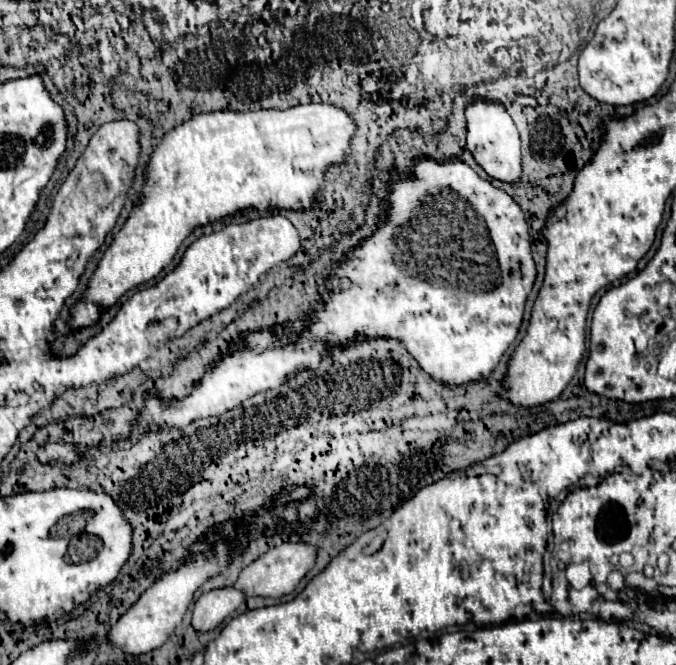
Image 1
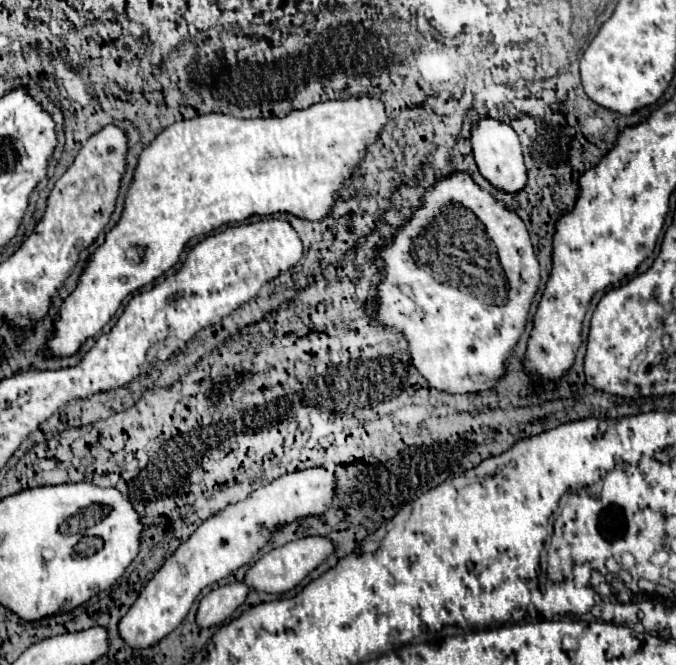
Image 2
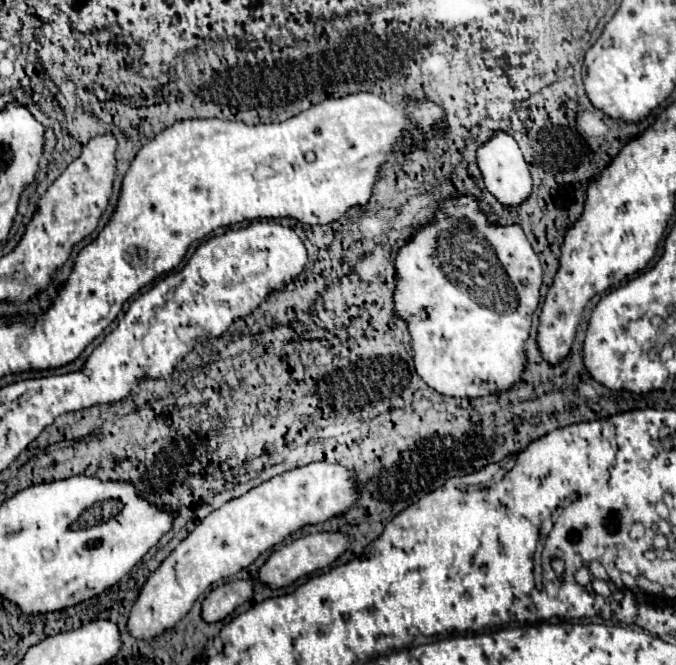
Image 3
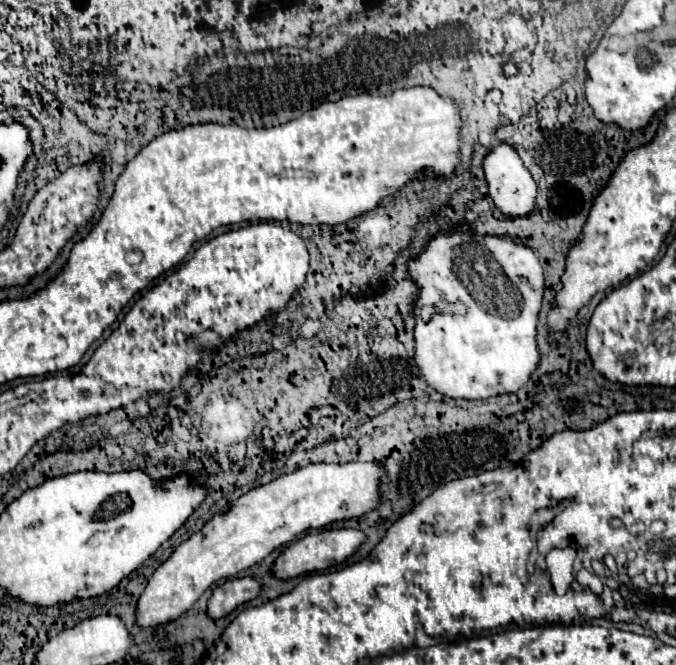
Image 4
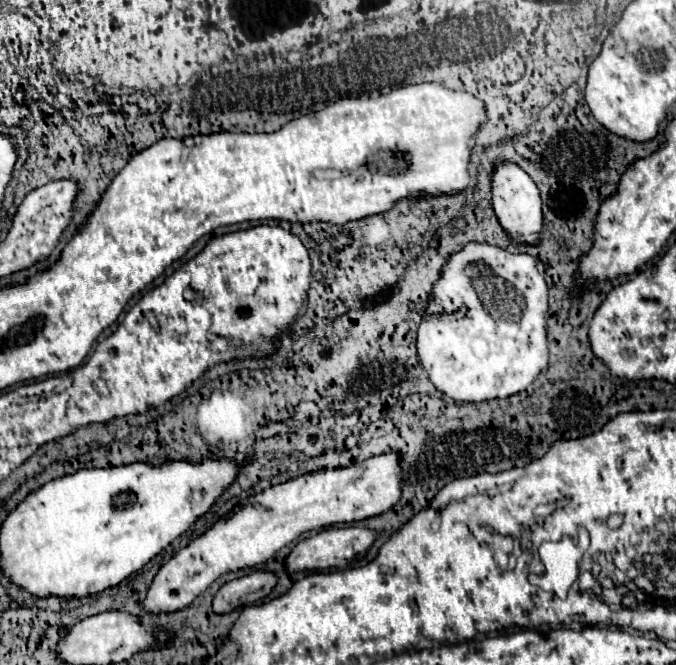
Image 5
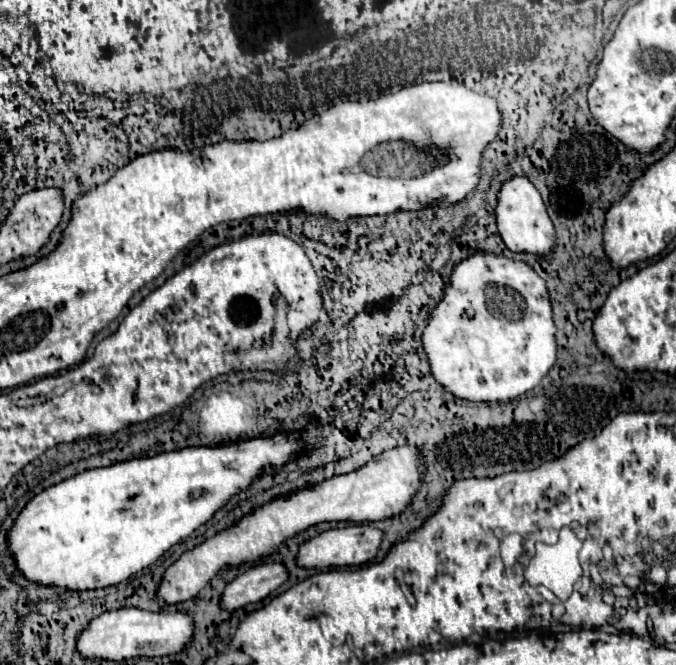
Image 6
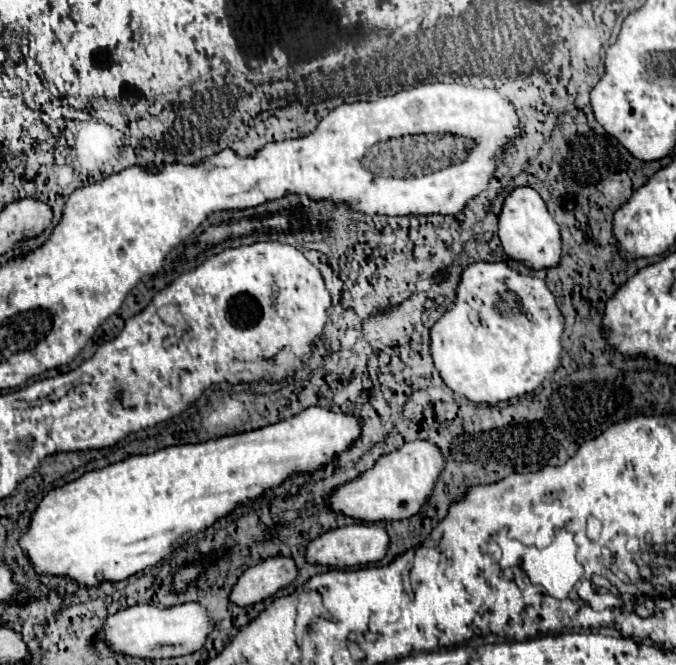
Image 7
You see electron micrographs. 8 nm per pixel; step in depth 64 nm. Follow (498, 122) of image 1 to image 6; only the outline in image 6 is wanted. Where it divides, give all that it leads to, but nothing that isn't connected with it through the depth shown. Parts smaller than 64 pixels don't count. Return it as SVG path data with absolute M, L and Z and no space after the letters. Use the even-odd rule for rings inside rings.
M512 176L502 182L500 192L498 192L496 218L498 218L498 232L504 240L504 244L512 252L532 252L532 254L544 256L554 248L552 220L546 214L540 192L526 176Z

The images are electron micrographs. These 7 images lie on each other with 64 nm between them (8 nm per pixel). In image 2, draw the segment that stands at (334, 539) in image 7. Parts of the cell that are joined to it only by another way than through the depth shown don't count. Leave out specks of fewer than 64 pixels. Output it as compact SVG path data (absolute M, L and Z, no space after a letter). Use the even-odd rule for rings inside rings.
M308 536L302 540L288 542L280 548L266 552L252 568L246 570L242 582L256 592L268 592L268 594L288 592L296 588L320 562L324 562L332 554L332 550L334 550L334 544L328 538L320 538L320 536Z

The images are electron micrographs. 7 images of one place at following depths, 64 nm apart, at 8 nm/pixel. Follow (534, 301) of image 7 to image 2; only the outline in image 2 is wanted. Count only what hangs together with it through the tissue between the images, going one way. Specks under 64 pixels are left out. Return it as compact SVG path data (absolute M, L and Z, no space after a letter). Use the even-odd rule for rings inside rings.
M452 172L450 176L436 180L428 190L424 190L424 202L422 202L422 206L412 214L412 218L410 218L404 226L400 226L400 228L388 238L388 244L376 248L376 256L382 258L384 268L382 268L382 280L376 284L376 292L378 292L376 298L370 298L370 300L364 302L364 306L362 306L364 312L368 314L368 318L374 318L378 324L386 326L386 328L392 330L392 332L404 334L404 338L408 340L410 356L412 356L412 360L414 360L418 372L428 380L428 384L430 384L432 388L438 388L438 390L444 390L444 392L452 392L452 394L478 392L478 390L488 390L488 388L492 388L492 386L496 384L496 378L500 378L500 376L504 374L506 356L510 354L510 350L516 346L518 338L520 338L522 332L524 332L524 326L526 326L526 320L528 320L528 308L530 308L530 302L532 302L532 298L534 298L534 294L536 294L536 290L538 290L538 282L540 282L540 266L538 266L538 260L536 260L536 256L534 256L534 250L532 250L532 244L530 244L530 236L528 236L528 230L526 230L522 218L520 218L514 210L510 210L502 200L496 200L488 190L480 188L480 184L474 182L474 178L472 178L468 172ZM460 206L464 206L464 208L460 208ZM442 208L444 208L444 212L438 213L438 210L442 210ZM468 210L472 210L472 212L468 212ZM474 212L476 212L476 214L474 214ZM476 216L478 216L480 220L476 220ZM434 218L436 218L436 220L434 220ZM480 222L482 222L482 228L480 228ZM428 224L432 224L432 228L428 228L428 232L422 232ZM484 226L486 226L486 232L484 232ZM420 232L422 232L422 234L420 234ZM418 234L420 234L420 240L416 240L416 252L412 252L412 248L414 248L414 238L416 238ZM488 236L490 236L490 240L488 240ZM492 242L494 242L496 246L494 246ZM496 250L498 250L498 256L500 256L500 258L496 256ZM412 256L416 256L416 264L428 266L428 268L434 272L434 278L436 278L436 280L432 280L432 272L428 272L428 268L416 266ZM500 264L502 264L502 268L500 268ZM504 276L506 276L508 282L504 280ZM438 280L440 280L440 282L438 282ZM508 288L510 288L510 290L508 290ZM506 292L508 292L508 296L506 296ZM504 296L506 296L504 302L494 302L496 298L502 300ZM482 300L484 300L484 302L482 302Z

